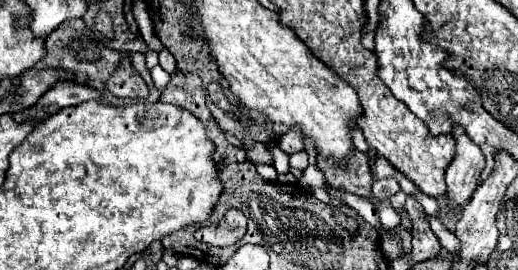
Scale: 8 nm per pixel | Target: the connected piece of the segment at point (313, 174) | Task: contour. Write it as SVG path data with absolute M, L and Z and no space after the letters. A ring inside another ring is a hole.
M304 138L304 149L308 154L309 166L303 170L303 176L299 178L299 184L309 184L309 186L315 186L315 188L321 188L325 190L327 194L331 194L331 186L327 184L325 176L319 172L316 164L316 152L311 138Z

